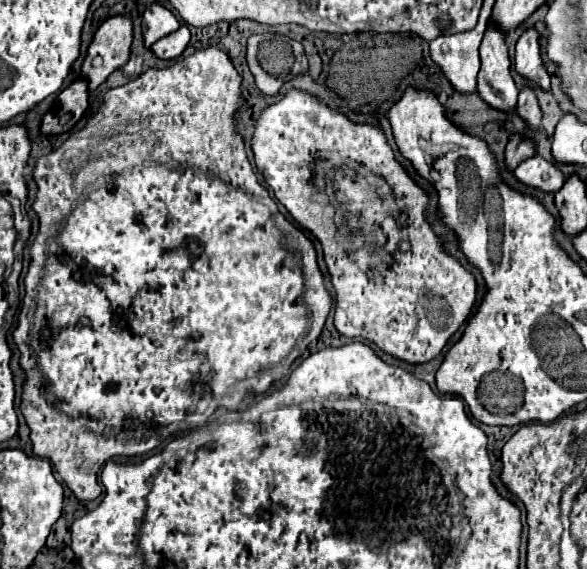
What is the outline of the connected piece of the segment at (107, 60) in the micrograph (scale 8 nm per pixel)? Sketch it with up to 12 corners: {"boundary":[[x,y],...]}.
{"boundary":[[127,16],[99,26],[81,64],[89,92],[129,60]]}

